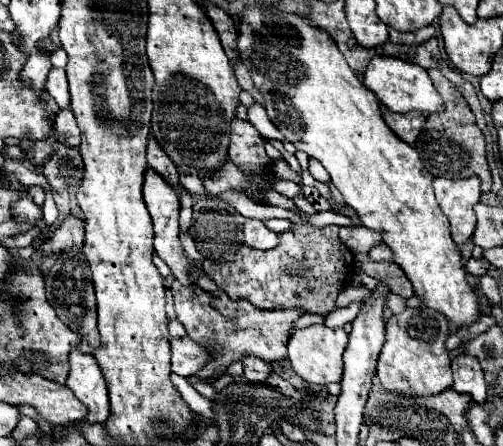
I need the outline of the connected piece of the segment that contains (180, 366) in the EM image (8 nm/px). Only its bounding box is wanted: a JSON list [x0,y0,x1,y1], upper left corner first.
[170,336,208,376]

